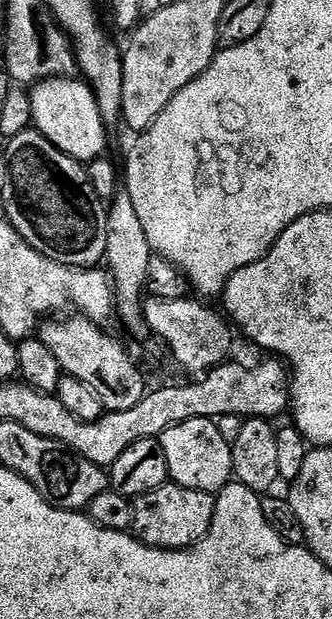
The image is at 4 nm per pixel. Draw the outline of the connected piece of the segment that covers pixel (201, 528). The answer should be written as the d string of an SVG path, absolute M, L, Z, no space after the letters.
M173 483L161 485L159 489L153 489L151 493L145 493L133 502L133 536L154 549L186 549L201 541L210 530L215 500L213 493L196 491Z

